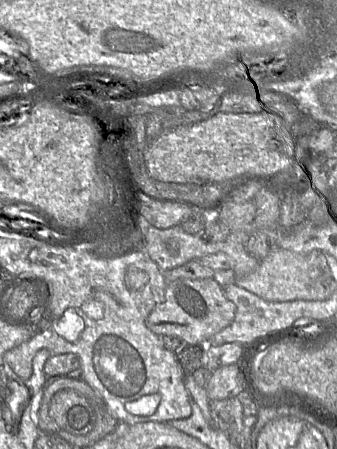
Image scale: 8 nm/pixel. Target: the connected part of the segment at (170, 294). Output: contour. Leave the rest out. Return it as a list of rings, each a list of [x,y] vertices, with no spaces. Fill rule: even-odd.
[[[213,278],[166,280],[164,301],[146,319],[147,327],[158,336],[173,336],[189,345],[206,345],[209,339],[230,325],[236,307]]]

